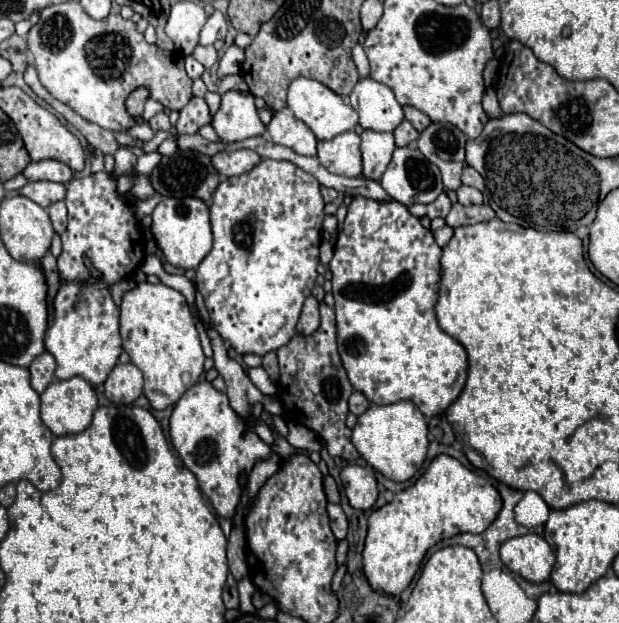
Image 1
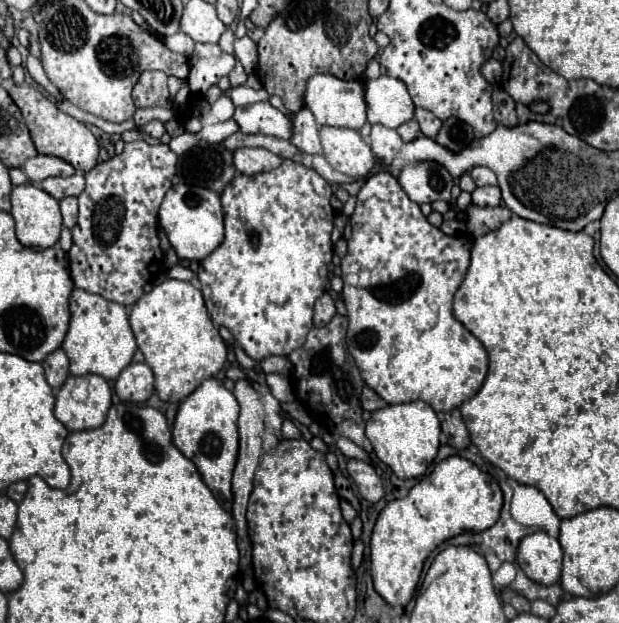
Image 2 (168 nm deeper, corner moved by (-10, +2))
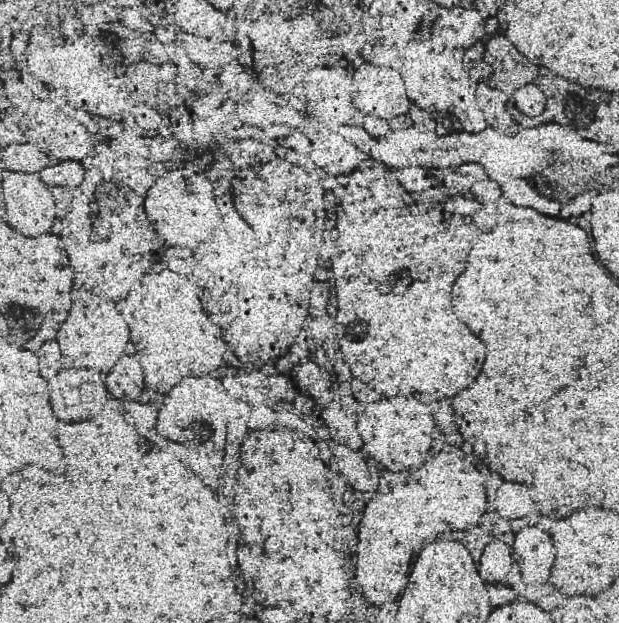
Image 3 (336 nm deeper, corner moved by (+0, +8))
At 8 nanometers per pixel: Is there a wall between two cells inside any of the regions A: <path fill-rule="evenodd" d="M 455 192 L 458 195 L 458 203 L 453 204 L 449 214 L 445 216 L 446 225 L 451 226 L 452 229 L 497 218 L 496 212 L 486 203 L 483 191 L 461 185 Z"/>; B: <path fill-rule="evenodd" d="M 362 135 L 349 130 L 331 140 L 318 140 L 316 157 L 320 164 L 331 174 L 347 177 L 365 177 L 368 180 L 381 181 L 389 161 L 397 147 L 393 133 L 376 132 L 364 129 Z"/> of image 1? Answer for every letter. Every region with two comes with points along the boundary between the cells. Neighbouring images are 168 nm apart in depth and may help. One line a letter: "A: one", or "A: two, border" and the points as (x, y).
A: two, border (485, 202), (470, 205), (458, 203)
B: two, border (360, 136), (359, 149), (362, 175)

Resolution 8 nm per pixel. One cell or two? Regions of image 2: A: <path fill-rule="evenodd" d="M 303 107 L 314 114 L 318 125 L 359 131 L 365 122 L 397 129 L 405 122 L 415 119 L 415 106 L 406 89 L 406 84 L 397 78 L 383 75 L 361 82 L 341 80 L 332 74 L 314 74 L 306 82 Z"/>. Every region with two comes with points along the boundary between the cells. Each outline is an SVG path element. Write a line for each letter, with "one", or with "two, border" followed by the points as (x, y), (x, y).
A: two, border (364, 82), (362, 86), (367, 121)

